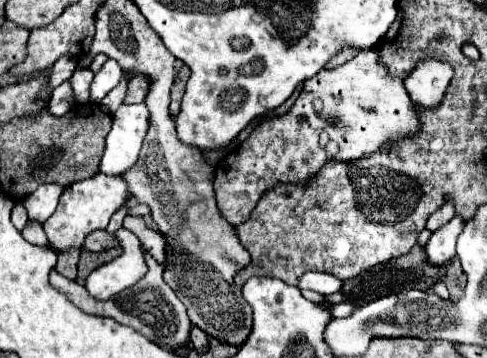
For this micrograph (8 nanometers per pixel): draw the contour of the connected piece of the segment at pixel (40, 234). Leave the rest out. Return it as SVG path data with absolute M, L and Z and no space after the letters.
M28 222L26 228L22 230L22 236L34 246L50 246L46 240L46 234L42 230L42 224L38 224L38 222Z

